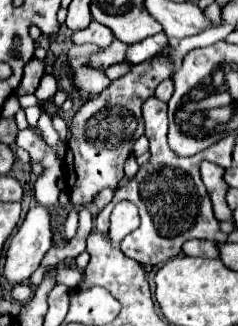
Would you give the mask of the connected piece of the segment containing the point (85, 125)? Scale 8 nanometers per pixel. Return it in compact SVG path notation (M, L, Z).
M168 44L162 50L162 54L156 54L154 58L150 58L150 60L146 60L142 64L132 66L132 70L126 76L114 80L102 94L98 94L96 98L88 100L86 104L82 104L82 108L72 118L72 126L70 126L72 140L68 140L68 154L64 158L64 176L66 176L64 180L66 180L68 192L70 192L70 200L72 200L74 206L88 204L94 194L98 194L104 188L116 188L118 182L124 178L124 162L132 154L134 142L144 134L142 102L146 102L154 94L156 86L162 80L166 80L166 78L170 78L174 74L174 64L172 64L170 52L172 52L172 44Z

